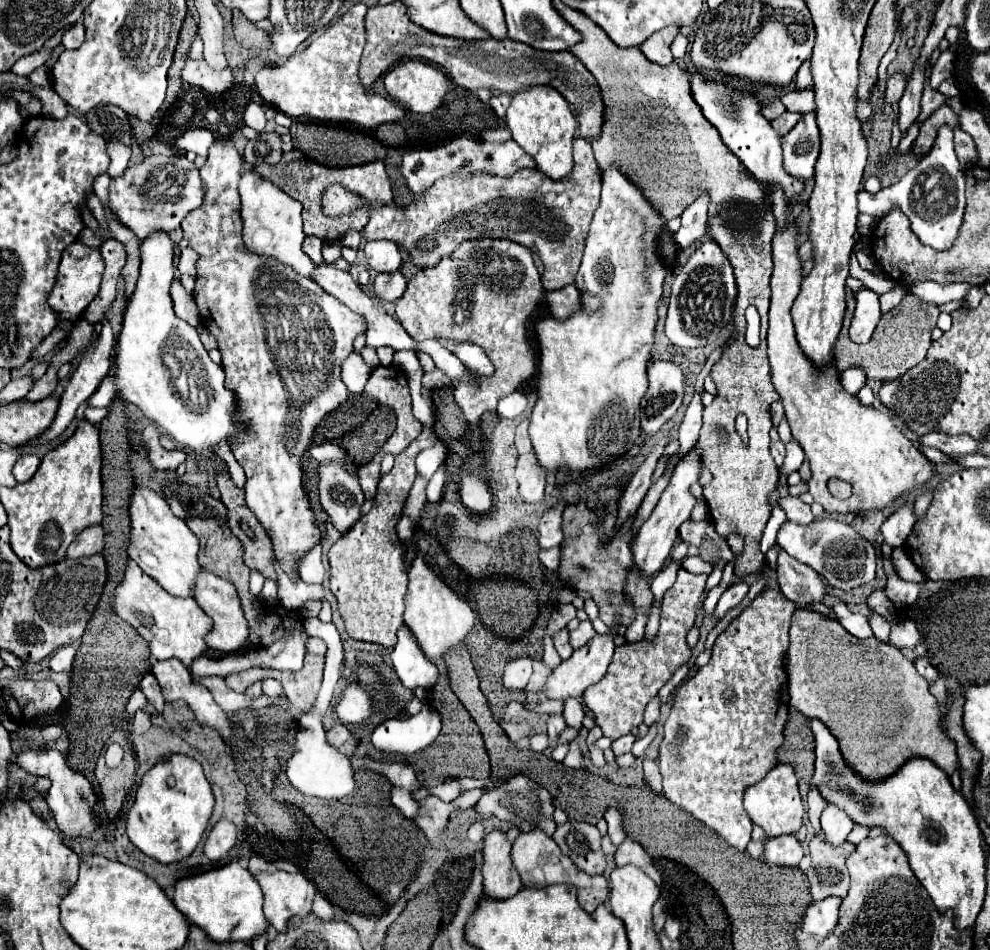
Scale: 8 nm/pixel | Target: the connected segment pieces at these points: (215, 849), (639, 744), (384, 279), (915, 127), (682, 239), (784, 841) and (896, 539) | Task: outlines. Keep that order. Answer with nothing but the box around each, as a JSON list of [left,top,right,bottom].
[[203,818,237,862],[632,724,657,758],[373,272,407,302],[897,122,919,152],[673,192,709,248],[761,834,803,866],[881,506,915,548]]

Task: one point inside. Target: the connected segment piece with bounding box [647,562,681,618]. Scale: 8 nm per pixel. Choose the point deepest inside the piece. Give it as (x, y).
(664, 580)

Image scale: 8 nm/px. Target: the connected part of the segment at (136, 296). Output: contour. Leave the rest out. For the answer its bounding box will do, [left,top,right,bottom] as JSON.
[87,232,249,462]

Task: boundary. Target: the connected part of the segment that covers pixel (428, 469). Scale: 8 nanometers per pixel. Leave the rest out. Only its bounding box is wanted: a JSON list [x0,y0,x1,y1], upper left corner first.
[417,444,447,480]

